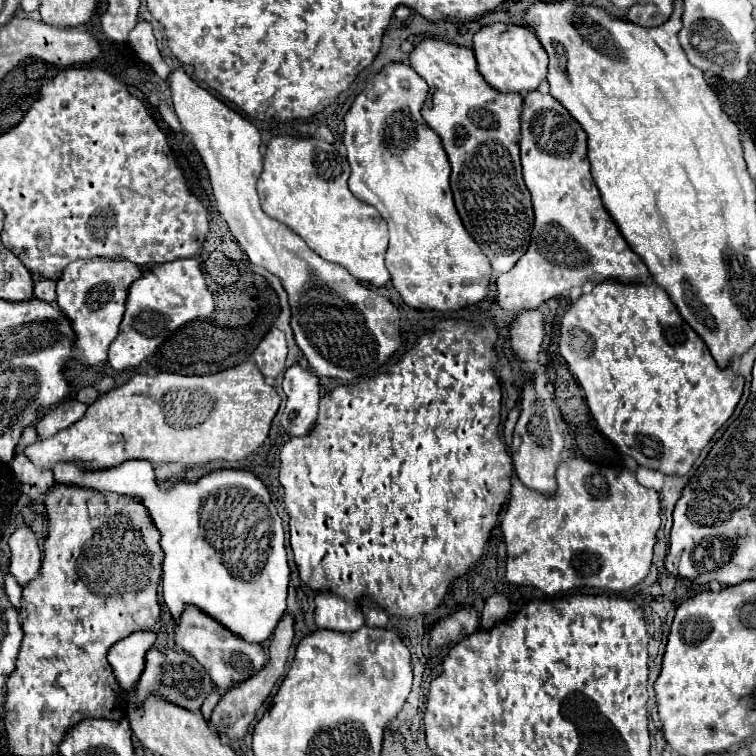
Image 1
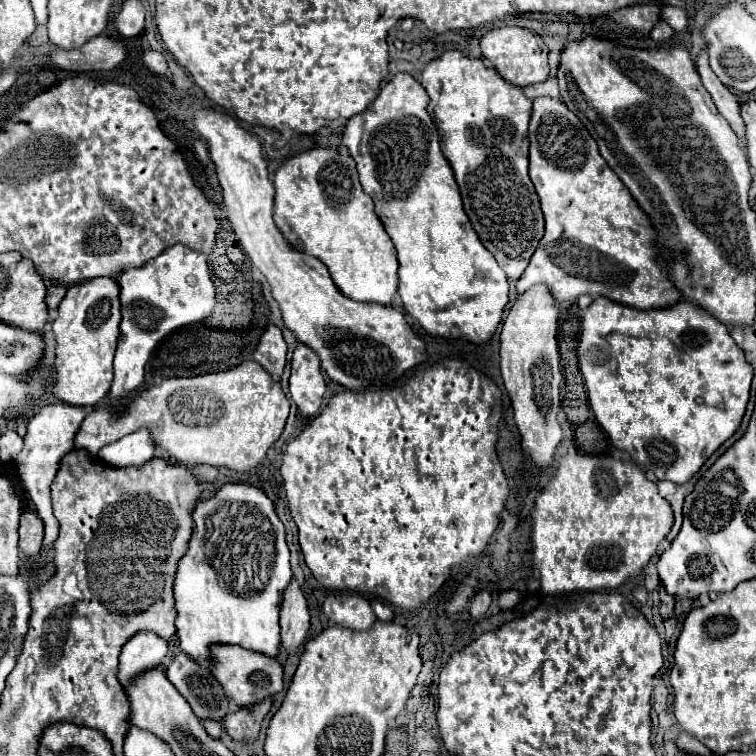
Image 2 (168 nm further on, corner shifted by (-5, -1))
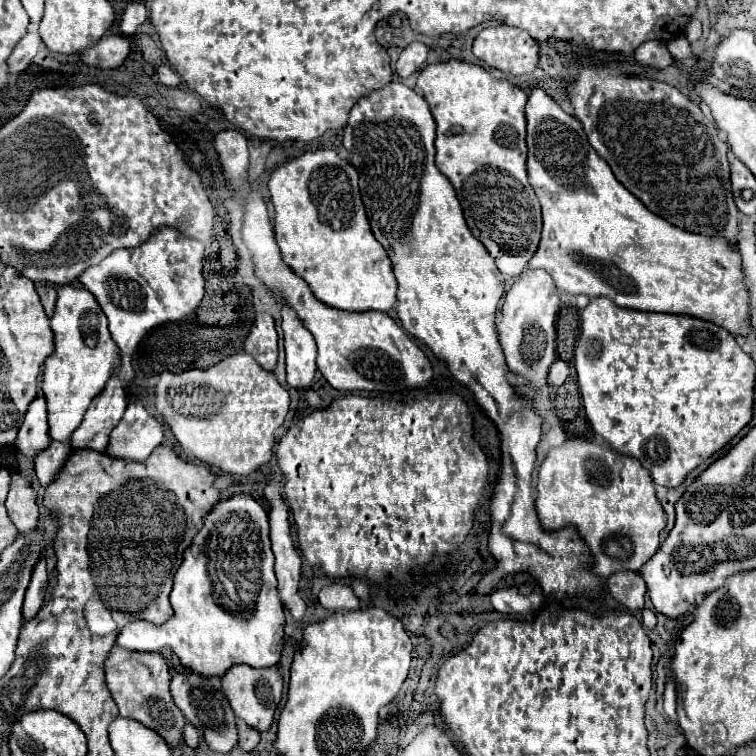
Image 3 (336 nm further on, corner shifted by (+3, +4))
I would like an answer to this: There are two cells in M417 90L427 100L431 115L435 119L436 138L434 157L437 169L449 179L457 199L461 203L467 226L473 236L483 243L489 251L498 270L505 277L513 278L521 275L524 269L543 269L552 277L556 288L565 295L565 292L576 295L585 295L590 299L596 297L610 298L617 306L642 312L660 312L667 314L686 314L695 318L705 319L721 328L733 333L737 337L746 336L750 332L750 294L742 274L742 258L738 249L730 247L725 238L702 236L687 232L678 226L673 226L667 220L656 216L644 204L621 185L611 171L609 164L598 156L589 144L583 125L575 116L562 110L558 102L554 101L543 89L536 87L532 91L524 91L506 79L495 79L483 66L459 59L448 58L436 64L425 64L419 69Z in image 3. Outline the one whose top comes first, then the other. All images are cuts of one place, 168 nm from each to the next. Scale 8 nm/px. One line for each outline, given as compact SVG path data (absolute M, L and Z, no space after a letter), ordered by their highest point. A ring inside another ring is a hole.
M448 58L419 69L417 90L427 100L435 119L434 157L437 169L449 179L461 203L467 226L473 236L489 251L498 270L505 277L521 275L541 238L542 213L540 202L528 181L526 158L525 107L529 92L506 79L495 79L483 66Z
M536 87L529 91L528 102L525 107L526 119L526 145L528 154L526 158L526 170L528 181L531 183L535 195L540 202L542 213L542 231L541 238L533 257L529 259L528 269L546 270L552 277L556 288L565 295L565 292L576 295L585 295L590 299L596 297L610 298L617 306L642 312L660 312L667 314L686 314L695 318L705 319L721 328L733 333L737 337L746 336L750 332L750 294L744 276L742 274L742 258L738 249L730 247L725 238L702 236L699 234L687 232L678 226L673 226L667 220L656 216L651 210L648 210L644 204L631 194L625 186L621 185L617 177L611 171L609 164L598 156L597 152L589 144L587 135L583 131L583 125L575 116L562 110L558 102L554 101L543 89Z

